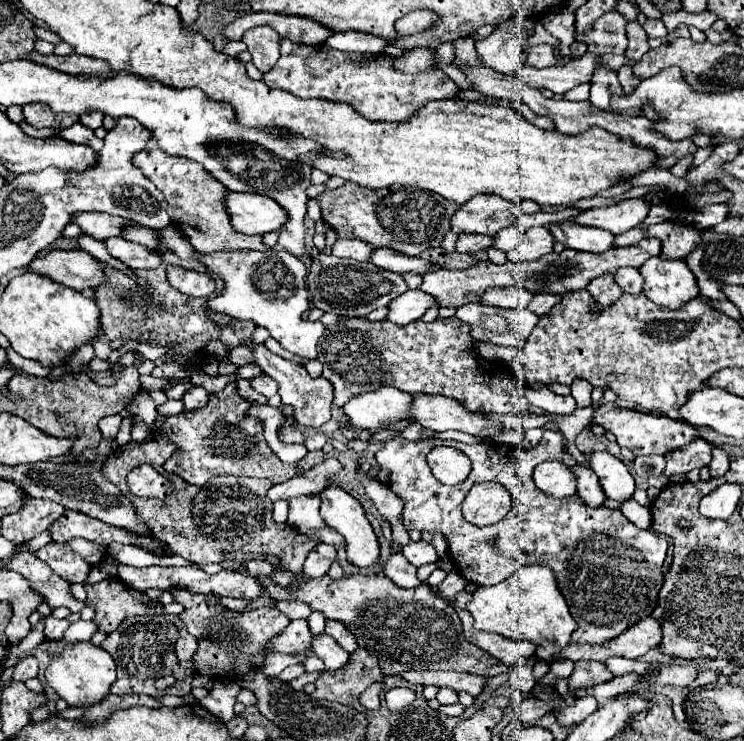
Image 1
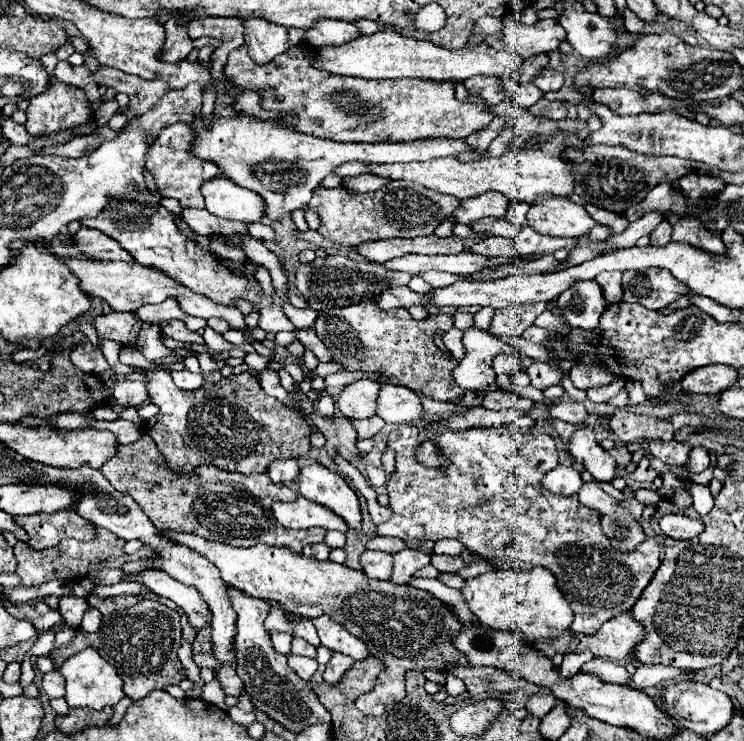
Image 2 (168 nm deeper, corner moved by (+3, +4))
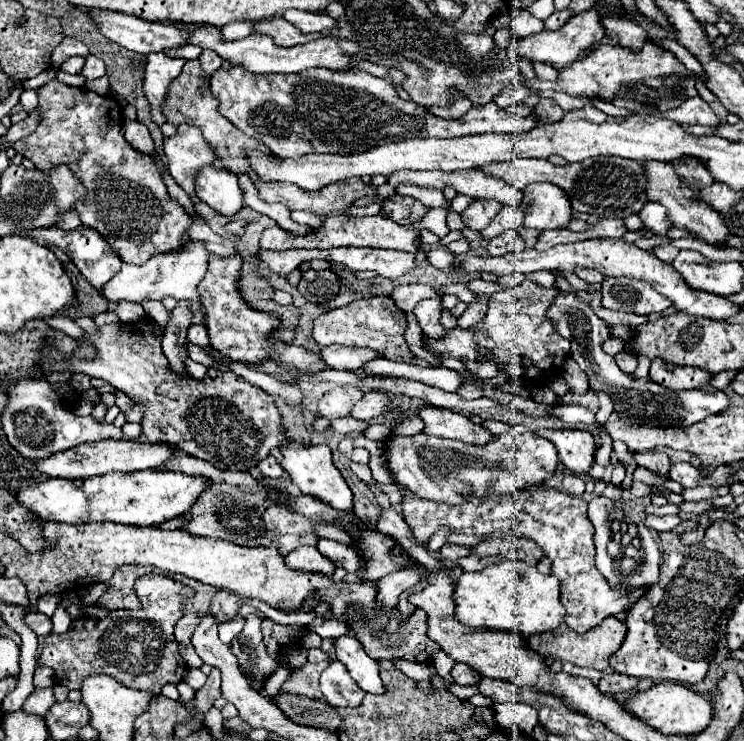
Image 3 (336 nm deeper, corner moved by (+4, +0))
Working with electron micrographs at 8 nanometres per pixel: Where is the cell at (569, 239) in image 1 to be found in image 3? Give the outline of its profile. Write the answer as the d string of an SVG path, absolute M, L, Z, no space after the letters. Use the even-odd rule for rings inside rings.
M550 182L530 184L524 190L524 228L556 230L568 228L572 220L572 206L566 192Z

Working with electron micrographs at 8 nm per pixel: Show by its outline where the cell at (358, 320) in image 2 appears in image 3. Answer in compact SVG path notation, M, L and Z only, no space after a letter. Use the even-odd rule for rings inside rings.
M368 296L368 298L360 298L346 306L320 314L314 320L312 338L318 342L318 346L342 344L348 348L372 348L388 360L412 362L414 356L404 342L406 328L408 328L406 314L394 304L390 296Z

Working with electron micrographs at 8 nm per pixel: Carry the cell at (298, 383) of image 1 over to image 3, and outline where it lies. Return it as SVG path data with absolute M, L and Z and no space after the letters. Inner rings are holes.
M192 242L184 252L160 254L142 266L122 264L120 272L102 286L102 296L110 304L118 304L122 300L132 304L144 304L144 300L162 300L166 296L172 296L178 302L186 300L190 304L200 304L200 294L196 290L196 284L206 274L206 266L208 266L208 250L204 248L202 242Z

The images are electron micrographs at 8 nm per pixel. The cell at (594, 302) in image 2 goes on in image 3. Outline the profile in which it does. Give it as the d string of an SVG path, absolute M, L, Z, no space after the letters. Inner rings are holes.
M538 271L526 275L526 278L546 288L556 290L556 298L552 306L548 308L546 316L552 320L554 328L560 332L560 336L568 338L572 342L570 356L578 362L578 366L586 372L590 380L592 390L604 390L614 398L616 412L630 412L638 414L640 422L638 424L650 424L650 426L666 426L666 424L678 424L678 426L690 426L714 412L722 412L722 408L728 408L728 396L722 390L682 390L674 392L668 388L662 388L660 384L652 380L636 380L632 374L624 374L614 356L608 356L602 350L602 342L612 336L610 326L596 316L590 304L580 300L572 292L562 292L560 288L555 288L555 277L550 271Z

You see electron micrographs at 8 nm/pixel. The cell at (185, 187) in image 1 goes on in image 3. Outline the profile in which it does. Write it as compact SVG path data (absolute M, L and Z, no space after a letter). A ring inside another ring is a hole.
M178 124L176 134L164 136L164 154L172 178L186 190L192 204L198 204L198 196L194 192L198 172L202 166L214 164L216 160L210 144L202 136L202 130L192 124Z

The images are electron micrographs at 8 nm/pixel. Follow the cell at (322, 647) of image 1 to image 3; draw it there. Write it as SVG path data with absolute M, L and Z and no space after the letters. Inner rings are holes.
M338 660L330 662L330 666L320 676L320 690L324 700L332 706L358 706L364 698L362 688L350 678L346 666Z

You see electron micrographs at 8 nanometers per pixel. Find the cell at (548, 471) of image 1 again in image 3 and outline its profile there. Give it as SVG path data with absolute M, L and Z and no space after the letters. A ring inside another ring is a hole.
M574 474L564 476L562 486L564 486L564 492L568 492L568 494L574 494L574 496L584 494L584 480L578 478L578 476L574 476Z

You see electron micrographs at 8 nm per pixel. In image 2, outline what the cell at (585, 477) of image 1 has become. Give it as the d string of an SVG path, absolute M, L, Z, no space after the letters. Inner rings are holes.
M585 482L579 490L579 500L587 508L593 508L601 516L601 532L611 542L611 546L623 554L633 552L643 540L645 532L641 528L641 522L631 516L627 508L623 508L613 496L603 492L595 482Z

